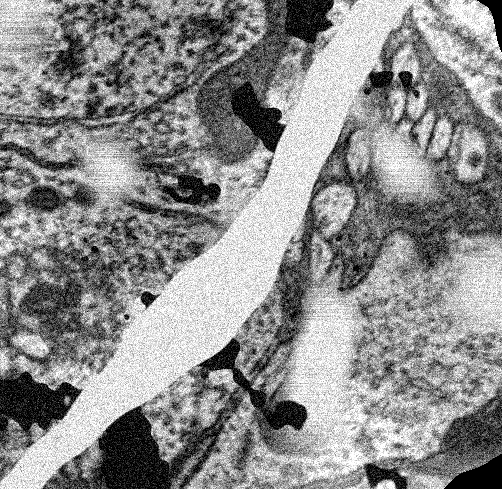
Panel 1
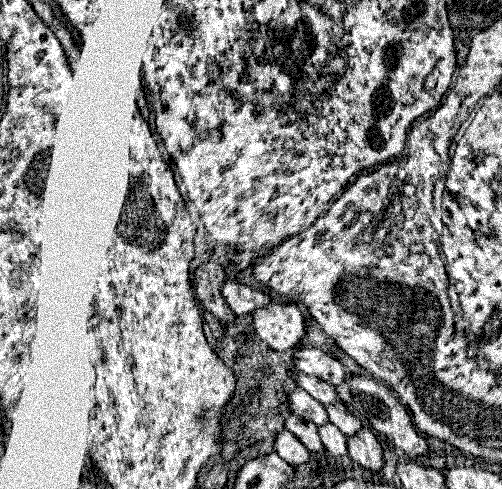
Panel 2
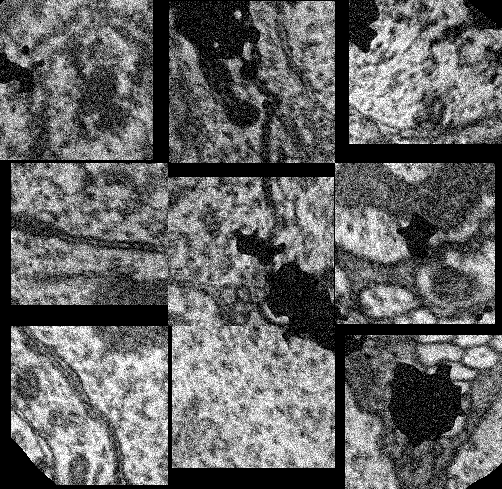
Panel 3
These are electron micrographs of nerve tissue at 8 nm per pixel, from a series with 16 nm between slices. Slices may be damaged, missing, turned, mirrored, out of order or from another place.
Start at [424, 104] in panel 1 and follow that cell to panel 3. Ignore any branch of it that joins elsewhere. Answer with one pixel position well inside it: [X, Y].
[482, 357]

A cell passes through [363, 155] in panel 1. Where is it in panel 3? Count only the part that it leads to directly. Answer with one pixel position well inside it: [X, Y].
[384, 301]

